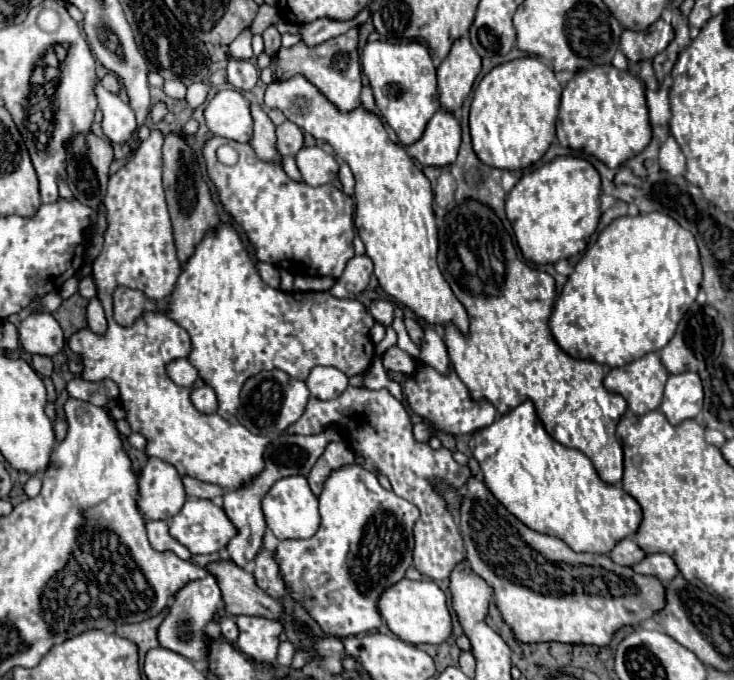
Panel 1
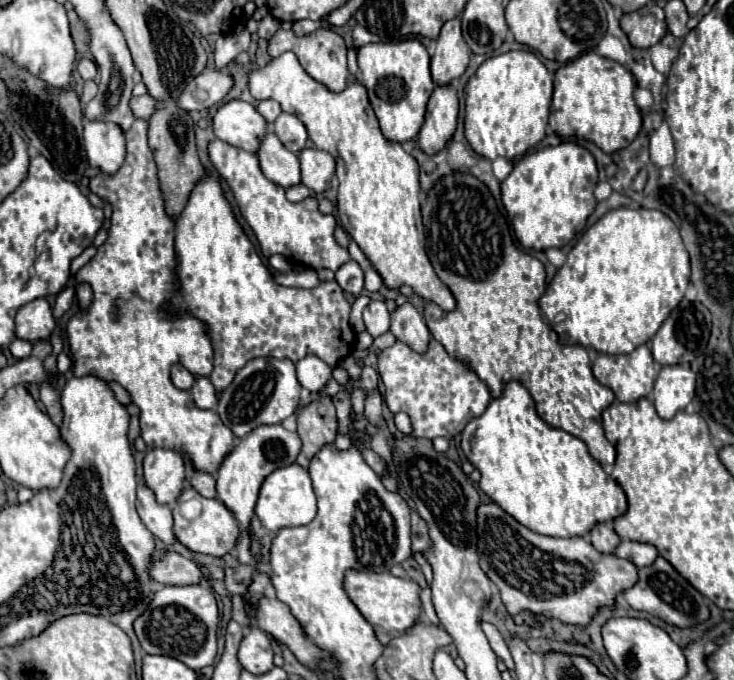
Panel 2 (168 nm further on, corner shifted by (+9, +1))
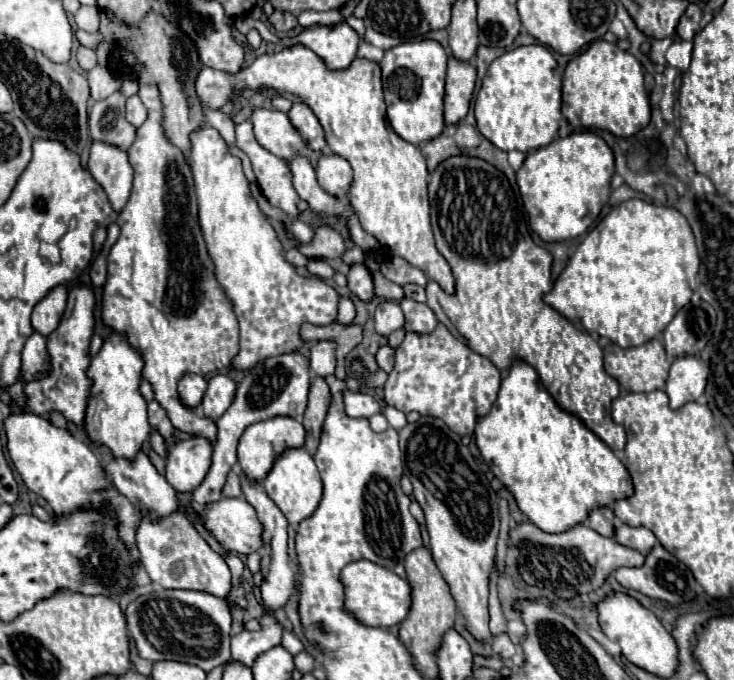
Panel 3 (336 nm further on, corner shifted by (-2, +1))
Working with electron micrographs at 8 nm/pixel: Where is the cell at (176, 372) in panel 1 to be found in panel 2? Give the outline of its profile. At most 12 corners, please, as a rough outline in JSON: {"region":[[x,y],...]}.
{"region":[[179,363],[171,367],[171,379],[179,389],[191,389],[195,377]]}

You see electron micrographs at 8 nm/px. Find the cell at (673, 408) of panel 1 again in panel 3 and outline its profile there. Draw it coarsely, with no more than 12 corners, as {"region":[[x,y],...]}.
{"region":[[696,355],[674,359],[666,393],[670,407],[696,401],[708,365]]}

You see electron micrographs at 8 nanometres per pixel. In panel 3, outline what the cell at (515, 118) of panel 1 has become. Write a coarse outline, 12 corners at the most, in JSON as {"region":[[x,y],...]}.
{"region":[[544,45],[492,61],[480,133],[502,151],[558,137],[564,71]]}

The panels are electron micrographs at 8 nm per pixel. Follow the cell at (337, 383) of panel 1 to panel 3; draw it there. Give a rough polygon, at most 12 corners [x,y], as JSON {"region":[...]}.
{"region":[[318,341],[310,349],[312,373],[326,377],[336,367],[336,341]]}

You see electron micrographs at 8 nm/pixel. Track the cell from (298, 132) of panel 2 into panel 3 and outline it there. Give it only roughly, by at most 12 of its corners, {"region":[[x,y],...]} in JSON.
{"region":[[306,103],[288,111],[310,149],[326,145],[324,129]]}

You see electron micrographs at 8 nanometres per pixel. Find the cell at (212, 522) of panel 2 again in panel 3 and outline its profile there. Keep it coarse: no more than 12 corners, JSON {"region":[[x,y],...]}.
{"region":[[242,497],[204,507],[226,551],[262,549],[262,523]]}

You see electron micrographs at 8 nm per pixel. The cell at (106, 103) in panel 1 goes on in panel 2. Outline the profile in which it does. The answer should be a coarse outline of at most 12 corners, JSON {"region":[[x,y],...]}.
{"region":[[87,121],[89,165],[115,173],[125,133],[111,121]]}

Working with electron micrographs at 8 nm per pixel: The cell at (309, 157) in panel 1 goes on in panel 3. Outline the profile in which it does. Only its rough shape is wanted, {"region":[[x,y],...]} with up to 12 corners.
{"region":[[322,155],[316,167],[320,187],[346,197],[352,167],[338,155]]}

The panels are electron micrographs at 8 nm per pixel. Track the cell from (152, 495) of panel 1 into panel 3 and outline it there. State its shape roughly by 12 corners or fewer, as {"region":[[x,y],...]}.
{"region":[[212,441],[168,449],[166,479],[194,491],[212,465]]}

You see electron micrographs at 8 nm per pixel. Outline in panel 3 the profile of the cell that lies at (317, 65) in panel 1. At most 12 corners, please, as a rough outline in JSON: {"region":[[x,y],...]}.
{"region":[[348,23],[316,25],[286,45],[306,45],[330,69],[356,57],[358,33]]}

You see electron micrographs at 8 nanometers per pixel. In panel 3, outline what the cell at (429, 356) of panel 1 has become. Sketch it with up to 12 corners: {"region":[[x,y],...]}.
{"region":[[402,299],[406,331],[430,333],[438,319],[426,303]]}

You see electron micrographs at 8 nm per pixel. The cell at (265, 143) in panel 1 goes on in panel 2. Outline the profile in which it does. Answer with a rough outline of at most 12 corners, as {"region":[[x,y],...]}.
{"region":[[273,133],[257,157],[265,177],[291,187],[301,181],[297,157]]}

